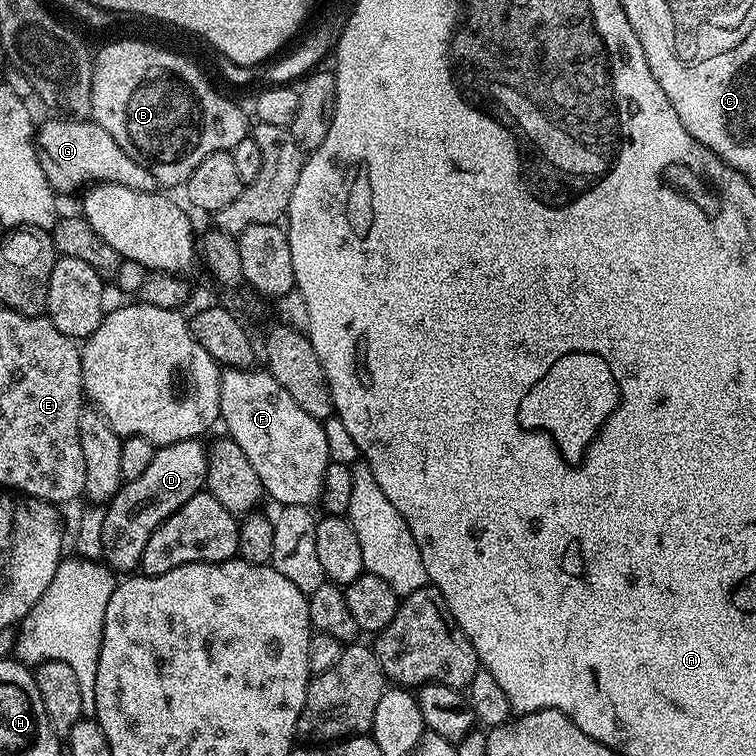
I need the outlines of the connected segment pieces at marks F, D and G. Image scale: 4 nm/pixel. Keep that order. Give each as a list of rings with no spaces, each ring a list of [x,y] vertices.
[[[229,368],[220,374],[220,420],[228,427],[227,435],[238,446],[242,446],[242,454],[250,458],[250,466],[254,466],[254,474],[258,474],[260,487],[277,500],[277,505],[302,504],[312,506],[320,499],[320,490],[324,475],[329,466],[326,434],[324,425],[319,420],[310,418],[282,386],[266,370],[256,372],[251,368]]]
[[[199,439],[183,440],[157,447],[146,471],[138,478],[123,481],[112,495],[100,521],[100,552],[103,563],[113,573],[128,574],[139,569],[146,542],[150,542],[156,527],[205,487],[208,454],[205,445],[200,443]]]
[[[52,118],[44,125],[39,125],[34,139],[40,154],[40,165],[50,182],[53,192],[63,194],[75,188],[83,189],[97,182],[101,184],[117,184],[139,192],[157,191],[158,185],[154,174],[146,170],[102,126],[88,118]]]

